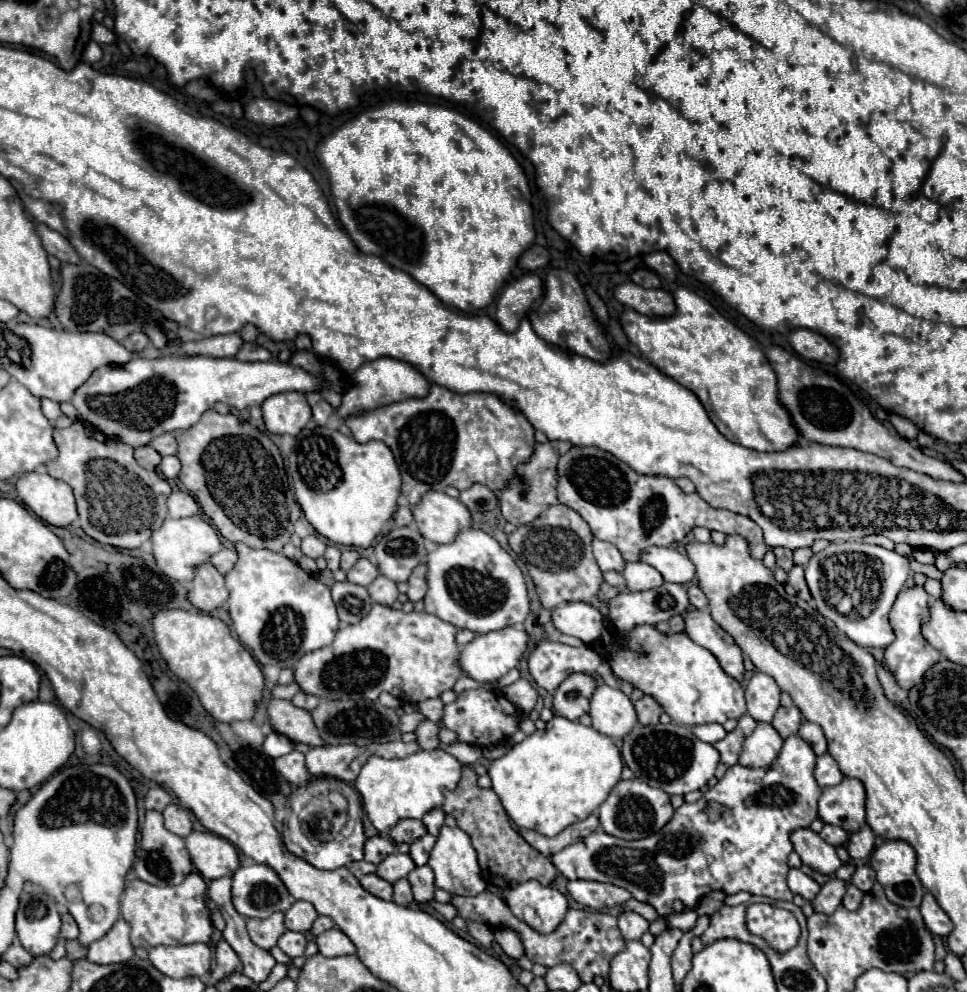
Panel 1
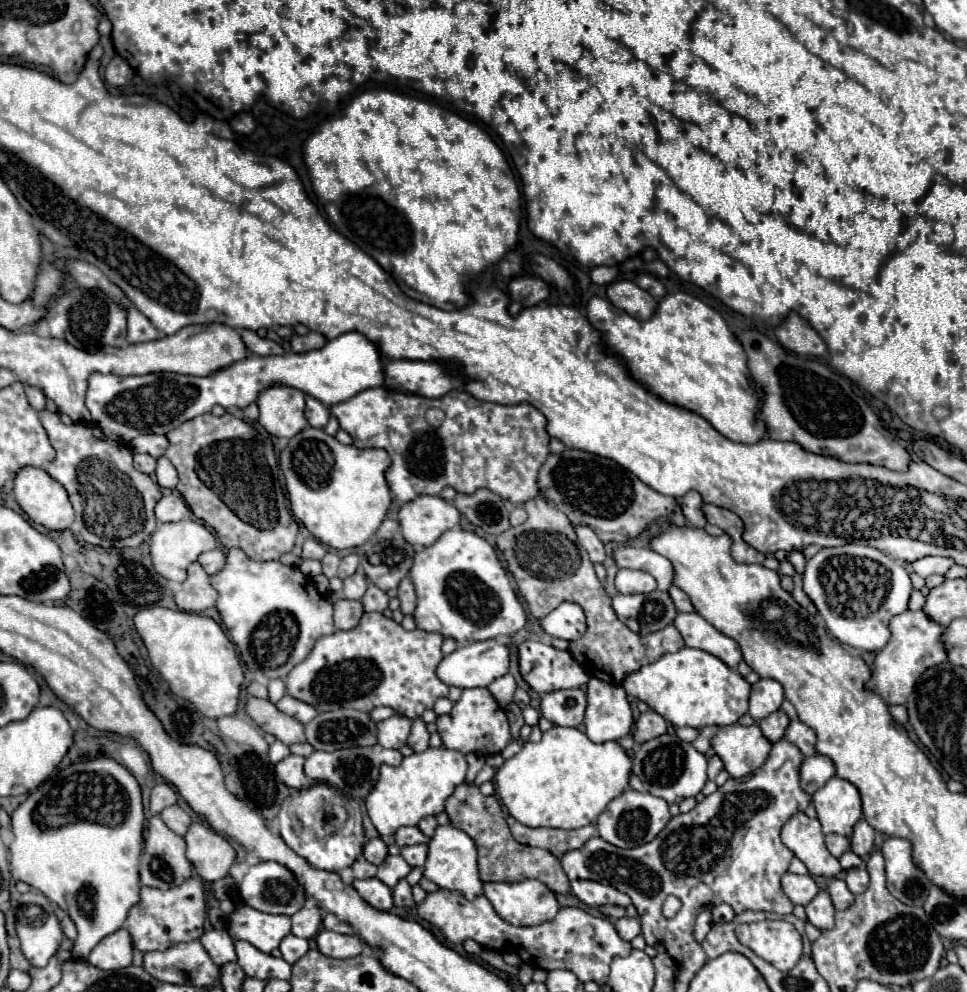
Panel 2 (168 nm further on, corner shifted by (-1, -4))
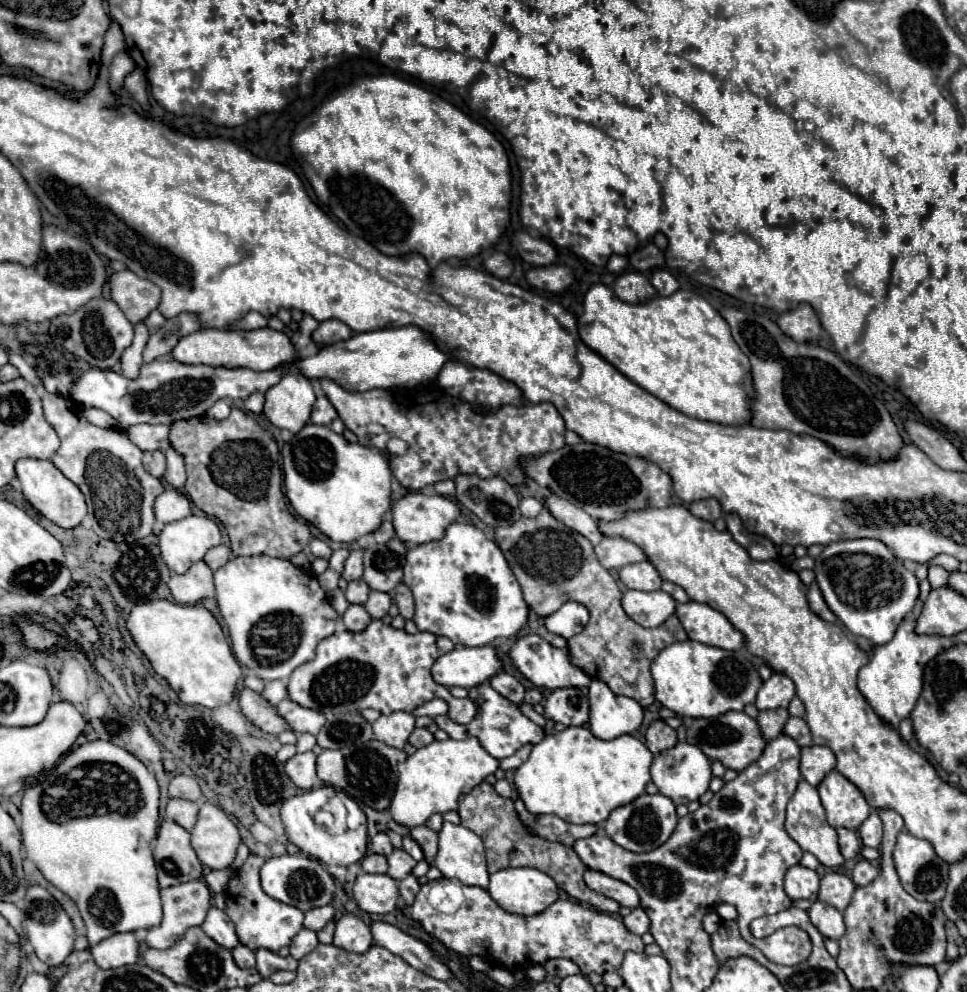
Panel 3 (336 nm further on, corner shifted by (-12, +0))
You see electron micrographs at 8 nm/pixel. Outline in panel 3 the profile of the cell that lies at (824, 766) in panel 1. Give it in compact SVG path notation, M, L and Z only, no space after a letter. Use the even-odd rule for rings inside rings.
M814 745L804 747L800 757L800 773L802 777L812 785L818 787L818 783L836 767L836 757L830 747Z

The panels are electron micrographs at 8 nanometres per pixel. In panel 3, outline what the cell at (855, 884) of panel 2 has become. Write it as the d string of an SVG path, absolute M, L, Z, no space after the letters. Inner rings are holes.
M862 859L862 861L854 867L854 871L852 871L852 881L854 881L856 885L860 885L860 887L872 883L876 877L878 877L878 867L876 867L874 863L866 861L866 859Z

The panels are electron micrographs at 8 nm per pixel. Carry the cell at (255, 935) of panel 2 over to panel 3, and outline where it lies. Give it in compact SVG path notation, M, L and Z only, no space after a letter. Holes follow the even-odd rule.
M250 855L246 863L234 871L228 889L226 889L226 915L236 925L236 935L242 945L256 951L260 947L268 951L278 951L284 945L290 945L292 937L302 929L304 913L298 907L288 907L286 903L276 903L276 899L268 899L260 887L258 871L264 859L258 855Z

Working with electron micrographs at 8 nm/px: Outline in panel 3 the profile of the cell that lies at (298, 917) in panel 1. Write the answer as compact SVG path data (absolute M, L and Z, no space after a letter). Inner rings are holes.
M324 905L324 907L316 907L312 911L306 913L304 917L304 927L310 931L320 931L328 921L332 921L334 917L334 907L332 905Z

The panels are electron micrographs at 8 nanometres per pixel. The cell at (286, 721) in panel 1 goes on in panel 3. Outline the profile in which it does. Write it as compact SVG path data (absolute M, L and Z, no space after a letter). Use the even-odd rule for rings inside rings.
M244 689L240 693L240 707L242 713L262 731L270 733L270 735L280 735L282 731L288 731L290 725L284 721L282 715L278 715L276 707L270 705L260 693L252 691L252 689Z

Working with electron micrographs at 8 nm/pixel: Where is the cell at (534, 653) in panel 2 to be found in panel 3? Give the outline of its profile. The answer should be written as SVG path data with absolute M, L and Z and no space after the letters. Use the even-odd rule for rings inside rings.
M526 635L516 641L516 645L510 651L510 657L514 665L520 669L520 673L532 681L536 687L546 687L546 689L558 689L558 687L580 687L586 689L590 685L590 675L584 673L580 667L572 665L570 661L570 651L556 649L554 645L546 643L540 635Z

